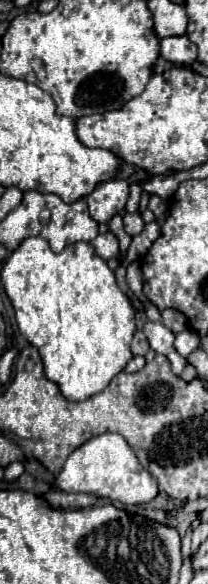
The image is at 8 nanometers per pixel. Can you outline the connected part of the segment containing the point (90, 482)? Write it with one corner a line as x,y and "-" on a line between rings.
101,434
89,438
67,458
57,488
63,492
85,492
97,498
119,500
121,504
145,504
157,496
157,480
139,464
131,446
119,434

